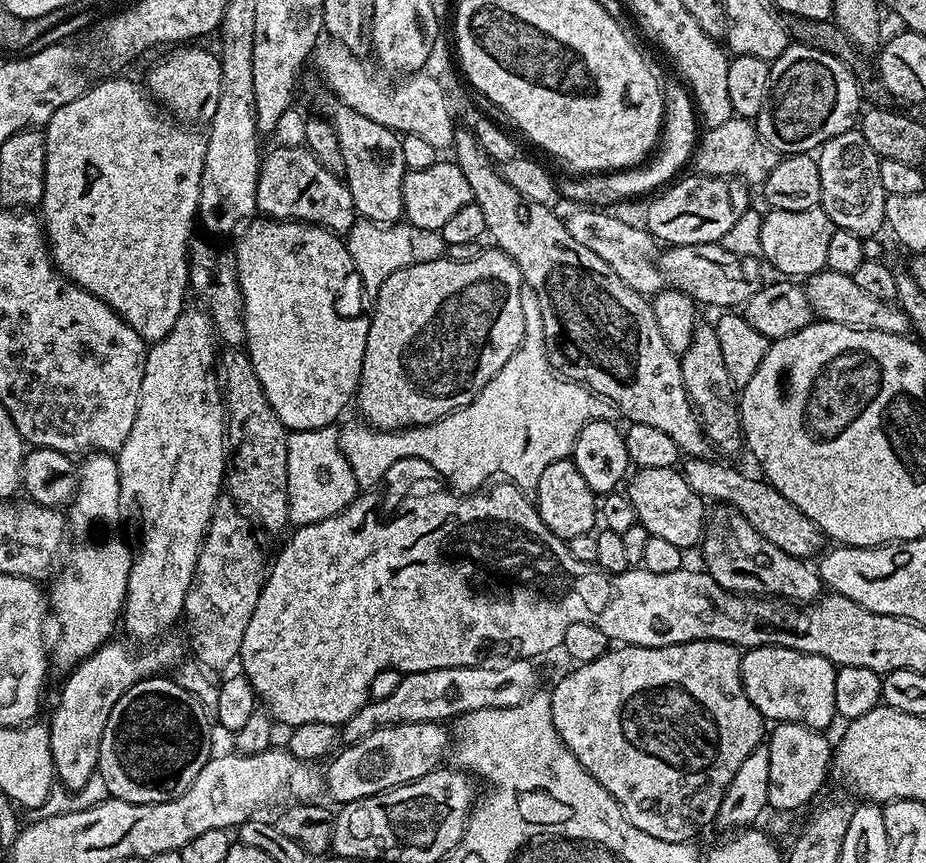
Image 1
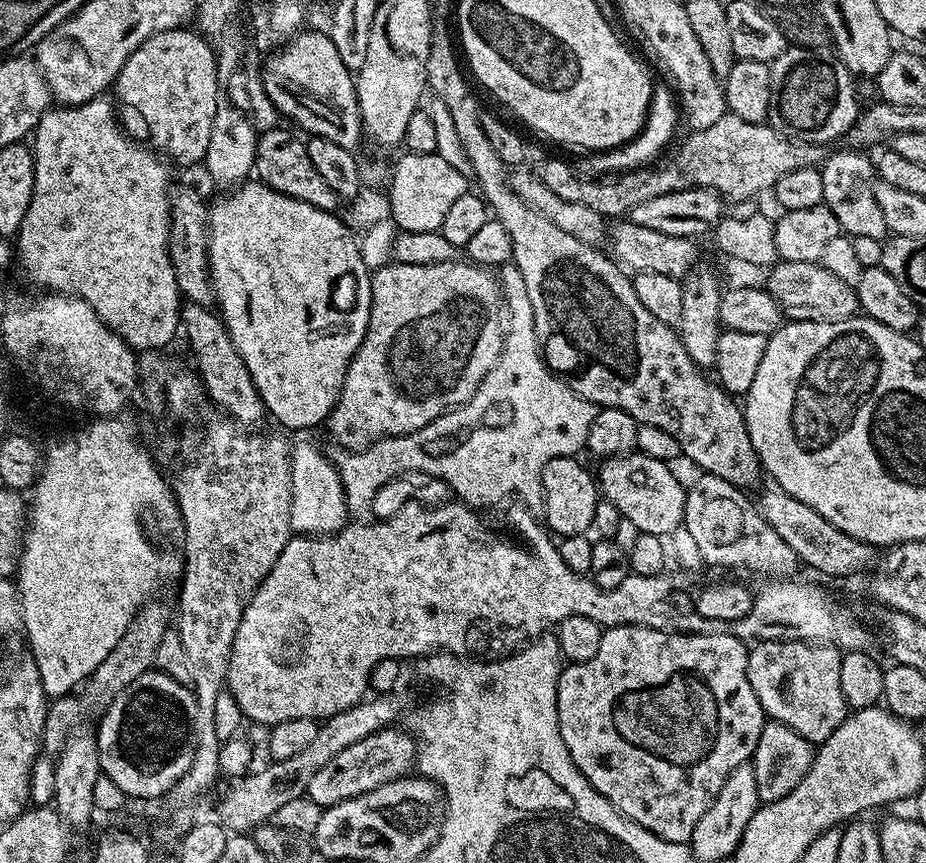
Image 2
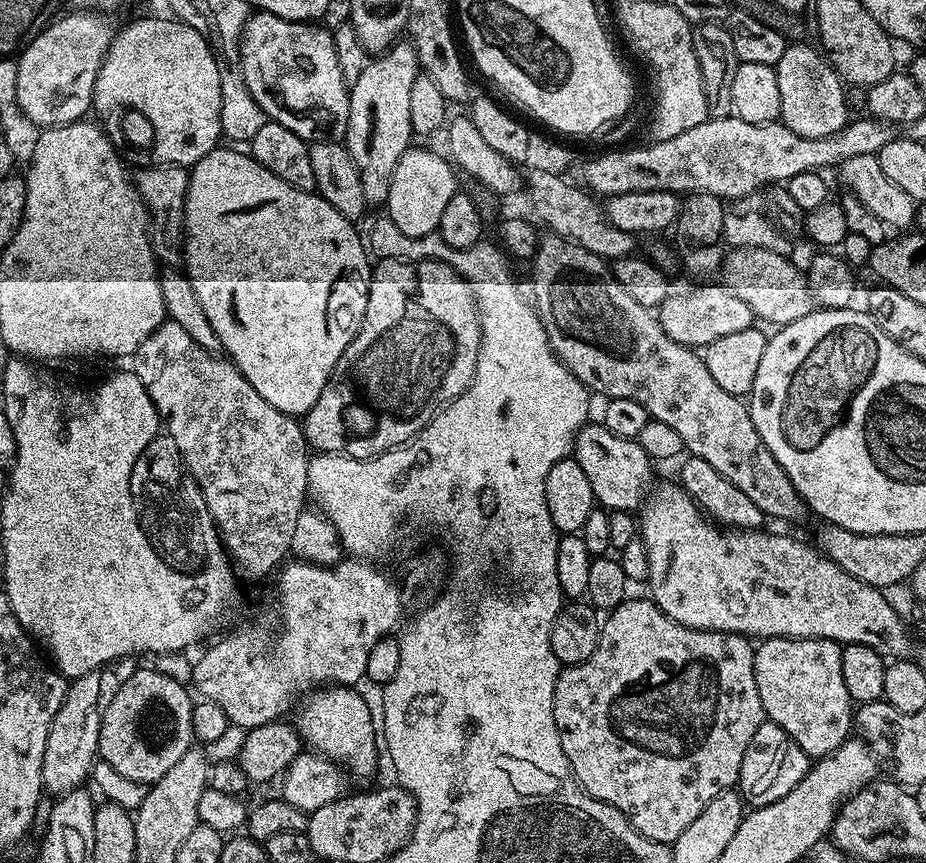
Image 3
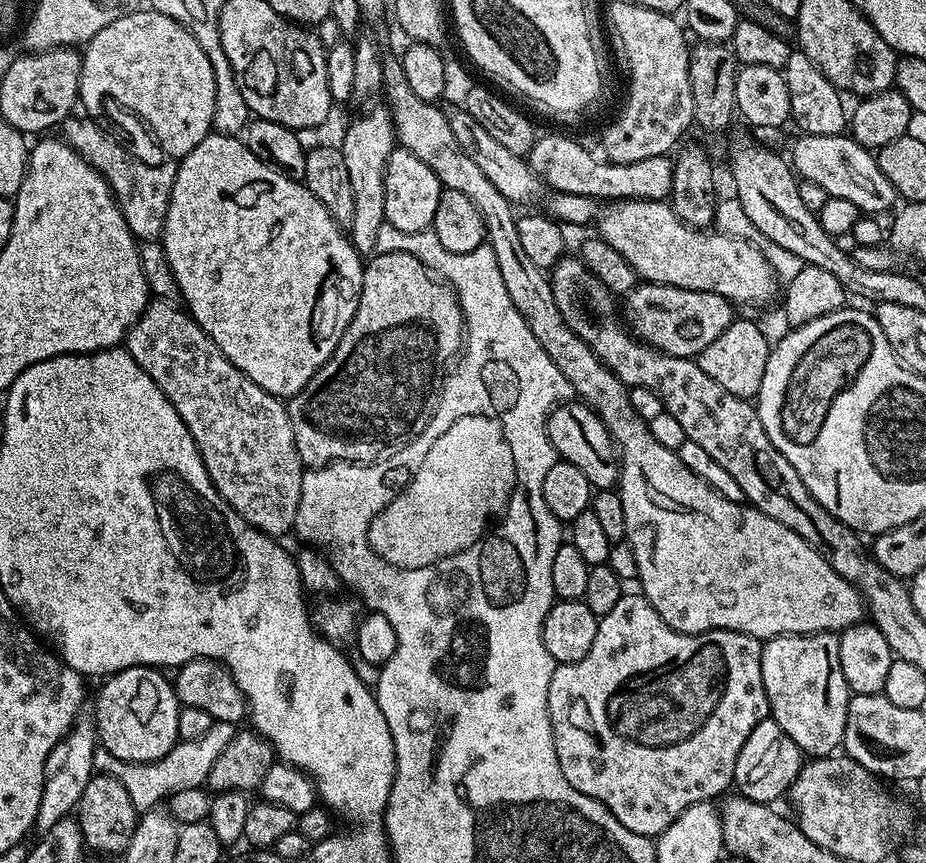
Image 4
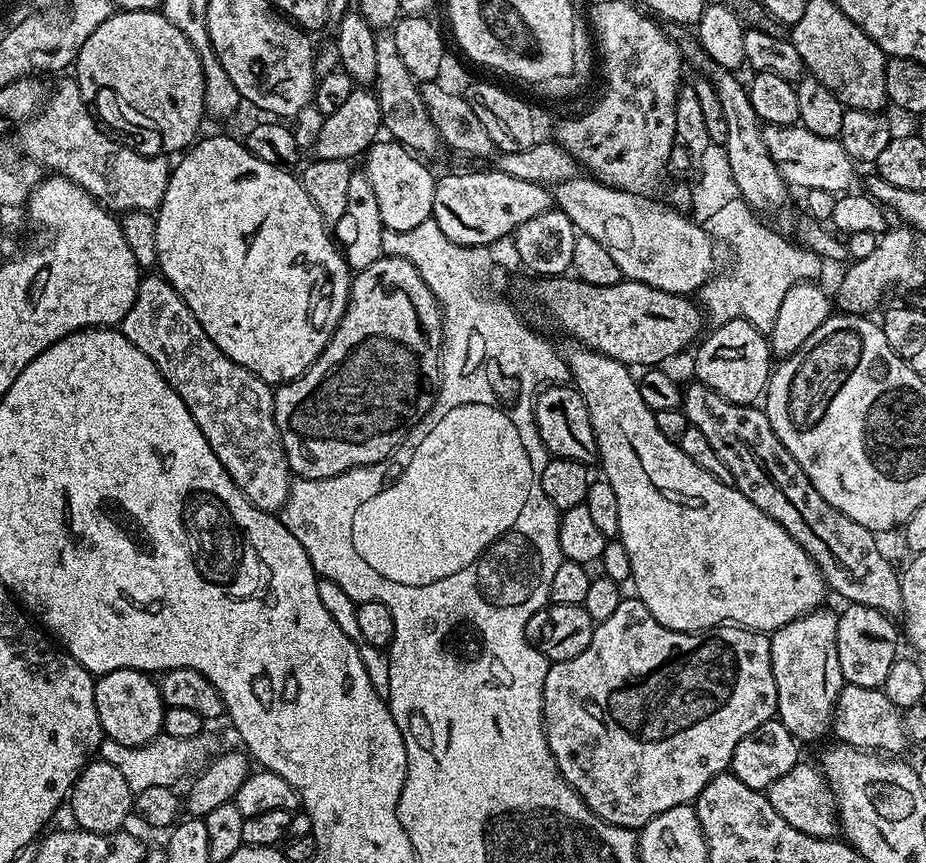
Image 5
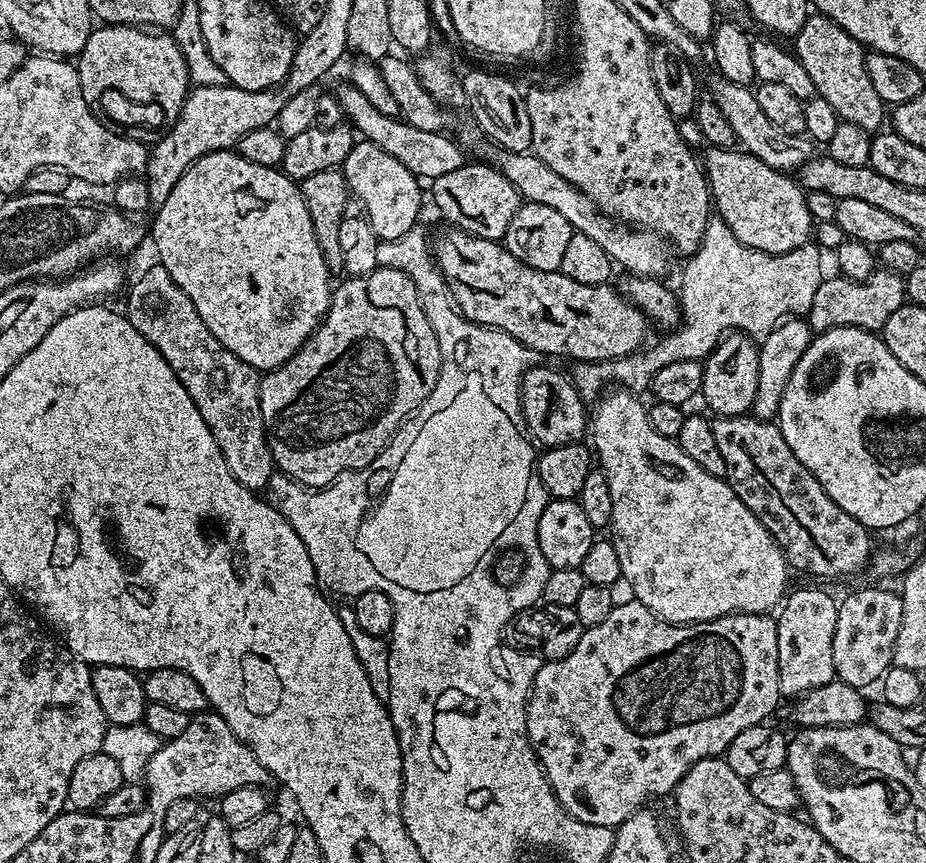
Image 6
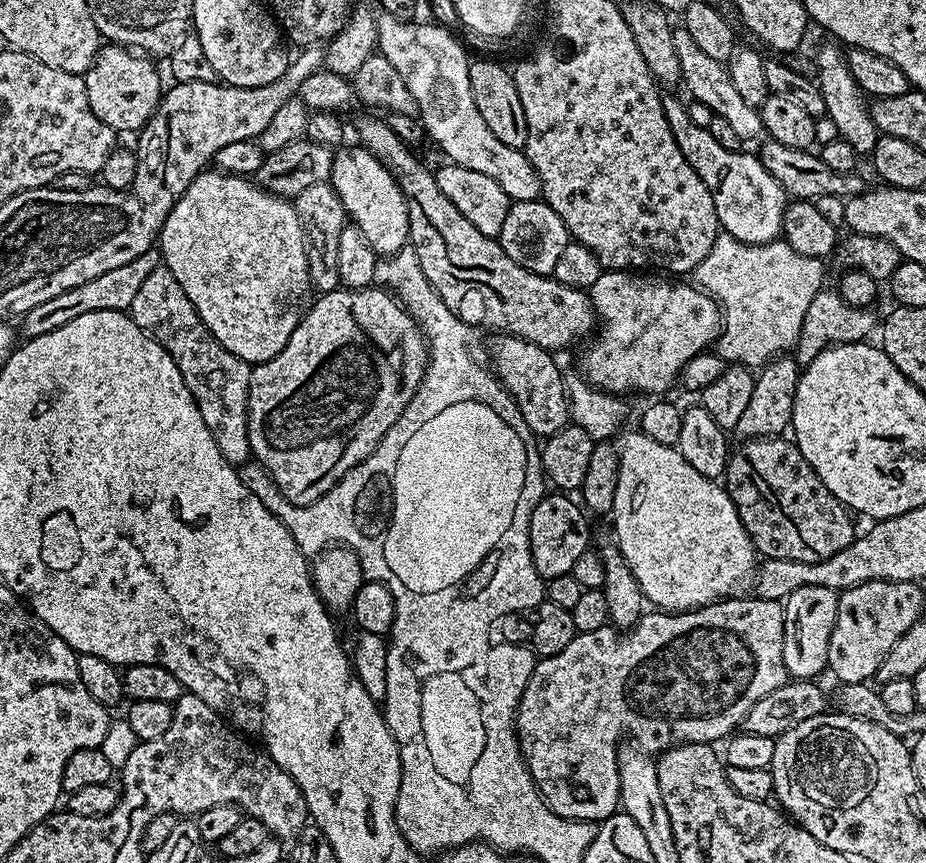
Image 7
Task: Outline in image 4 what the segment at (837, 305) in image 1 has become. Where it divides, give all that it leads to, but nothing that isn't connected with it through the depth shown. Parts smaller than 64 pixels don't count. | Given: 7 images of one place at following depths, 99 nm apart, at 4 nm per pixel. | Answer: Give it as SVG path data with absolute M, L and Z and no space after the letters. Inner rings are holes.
M623 199L607 205L608 209L598 216L598 235L605 240L630 266L634 266L637 277L649 284L678 286L682 290L702 290L722 294L726 299L739 304L764 304L776 292L778 281L772 267L766 262L751 240L739 240L715 230L697 230L677 218L671 203L663 200Z

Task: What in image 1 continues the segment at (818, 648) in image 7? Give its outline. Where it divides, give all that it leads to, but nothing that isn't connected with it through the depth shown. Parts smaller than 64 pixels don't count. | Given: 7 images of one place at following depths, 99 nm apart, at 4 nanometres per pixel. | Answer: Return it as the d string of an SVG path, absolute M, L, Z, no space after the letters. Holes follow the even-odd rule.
M782 646L747 649L740 658L742 686L768 722L801 724L807 728L828 730L837 719L834 706L834 678L837 665L818 654L806 654Z

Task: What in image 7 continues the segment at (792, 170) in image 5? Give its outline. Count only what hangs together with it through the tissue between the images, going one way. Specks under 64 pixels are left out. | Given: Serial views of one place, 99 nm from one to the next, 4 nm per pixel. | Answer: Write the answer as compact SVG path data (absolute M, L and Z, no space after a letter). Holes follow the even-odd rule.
M677 27L673 31L674 50L678 54L678 63L682 66L680 75L683 87L688 87L689 97L698 103L704 103L712 111L713 116L726 118L727 124L734 129L734 134L742 142L748 140L759 141L765 135L764 123L760 117L760 109L750 106L750 102L742 99L742 94L738 94L738 89L734 87L734 82L730 82L730 74L727 67L721 61L710 58L694 43L694 38L683 28Z

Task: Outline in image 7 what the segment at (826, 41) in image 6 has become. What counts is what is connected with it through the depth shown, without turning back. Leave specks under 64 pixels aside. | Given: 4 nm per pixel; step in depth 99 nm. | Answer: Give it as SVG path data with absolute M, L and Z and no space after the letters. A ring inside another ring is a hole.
M835 43L832 44L824 44L816 52L817 72L814 73L814 79L820 86L822 102L826 102L824 115L830 118L830 122L834 122L834 126L838 126L839 139L854 146L857 157L868 158L871 157L874 146L880 141L882 133L878 130L878 126L874 126L869 101L850 70L845 49Z

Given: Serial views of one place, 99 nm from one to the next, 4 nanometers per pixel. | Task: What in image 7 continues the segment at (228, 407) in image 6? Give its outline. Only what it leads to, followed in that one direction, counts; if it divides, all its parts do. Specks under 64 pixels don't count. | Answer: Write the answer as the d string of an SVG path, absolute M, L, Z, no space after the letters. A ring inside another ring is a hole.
M166 267L155 268L146 278L146 282L142 282L138 294L134 294L134 302L130 309L130 315L134 323L140 327L148 335L163 346L170 354L170 358L174 358L174 362L178 366L178 370L182 374L182 378L186 382L186 386L190 390L190 394L194 398L194 402L198 406L198 410L202 414L202 422L206 422L206 430L210 430L210 434L214 434L214 442L218 442L218 450L222 450L222 458L226 458L229 464L239 466L249 463L252 451L250 450L250 438L248 437L248 391L250 390L250 374L252 368L244 360L239 360L234 354L230 354L230 350L226 350L226 346L222 346L214 338L214 334L204 325L202 318L198 314L198 310L194 310L194 302L190 302L190 298L186 298L186 290L182 290L182 286L178 286L178 278L174 278L174 274Z

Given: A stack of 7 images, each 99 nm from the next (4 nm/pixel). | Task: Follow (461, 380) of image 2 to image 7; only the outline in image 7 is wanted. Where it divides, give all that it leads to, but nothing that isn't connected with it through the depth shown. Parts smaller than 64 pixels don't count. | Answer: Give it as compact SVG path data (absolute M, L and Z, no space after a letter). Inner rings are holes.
M379 286L371 288L338 287L332 292L317 295L313 299L312 307L302 318L302 322L298 322L294 334L290 334L290 342L286 342L286 346L282 346L282 350L278 350L278 354L274 354L274 358L252 368L250 390L248 391L248 437L255 463L262 465L268 471L276 489L291 504L299 506L322 498L322 494L330 491L355 464L360 464L366 457L372 455L378 442L382 442L386 430L390 430L390 426L394 426L394 422L398 422L402 410L406 410L410 398L414 398L427 368L428 342L424 338L424 331L416 325L407 308L391 292Z

